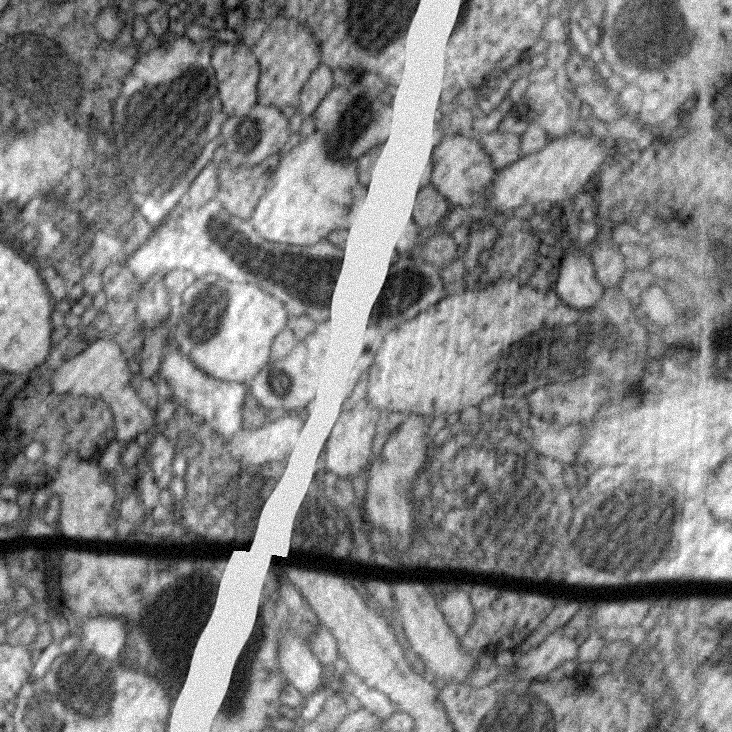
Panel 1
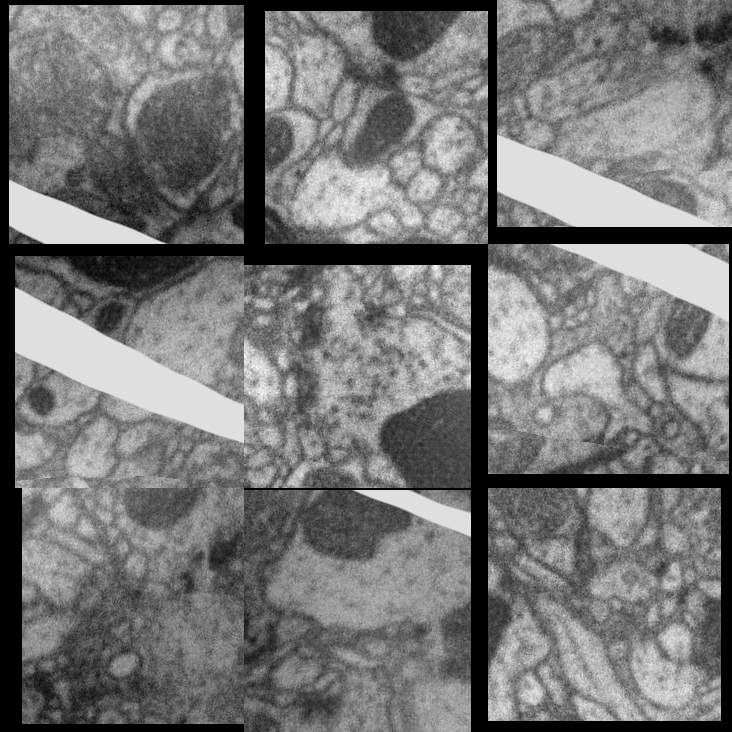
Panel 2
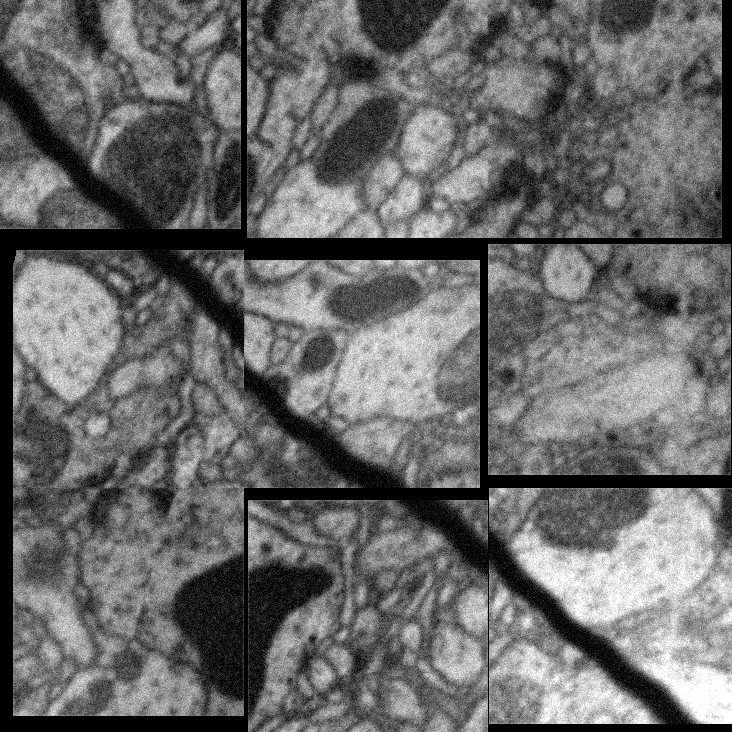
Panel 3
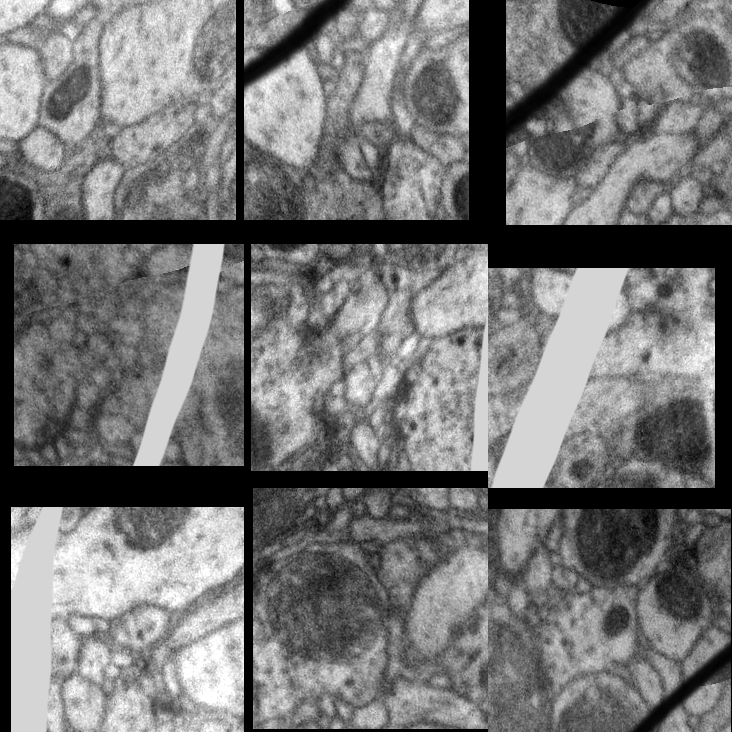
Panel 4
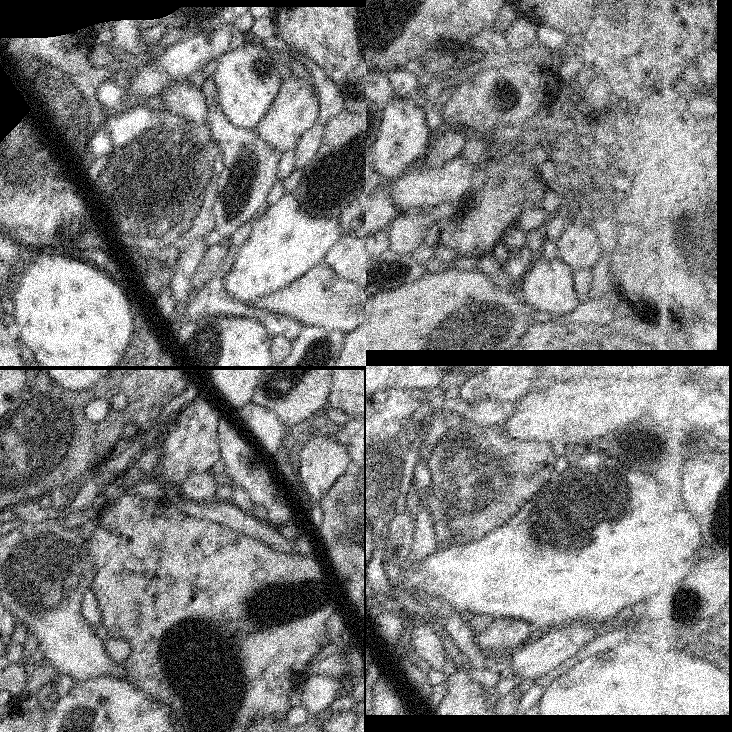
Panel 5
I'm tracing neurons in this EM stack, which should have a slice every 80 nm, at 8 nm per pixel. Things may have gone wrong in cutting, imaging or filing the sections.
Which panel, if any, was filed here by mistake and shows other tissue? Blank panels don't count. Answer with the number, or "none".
none

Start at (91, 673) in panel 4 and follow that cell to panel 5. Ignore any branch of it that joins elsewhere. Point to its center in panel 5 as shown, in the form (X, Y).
(423, 638)

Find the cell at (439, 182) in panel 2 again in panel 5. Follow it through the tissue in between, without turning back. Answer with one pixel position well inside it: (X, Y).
(377, 212)

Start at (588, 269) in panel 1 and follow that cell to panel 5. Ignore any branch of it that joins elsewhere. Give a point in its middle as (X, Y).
(548, 287)

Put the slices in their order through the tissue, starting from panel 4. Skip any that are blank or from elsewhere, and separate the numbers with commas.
4, 5, 3, 2, 1

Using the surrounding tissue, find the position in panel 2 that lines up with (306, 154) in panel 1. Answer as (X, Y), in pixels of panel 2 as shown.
(340, 146)

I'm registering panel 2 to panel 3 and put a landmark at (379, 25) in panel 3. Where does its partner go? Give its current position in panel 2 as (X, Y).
(391, 36)

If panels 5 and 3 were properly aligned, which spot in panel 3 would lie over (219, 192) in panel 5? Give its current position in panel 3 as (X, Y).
(210, 195)

